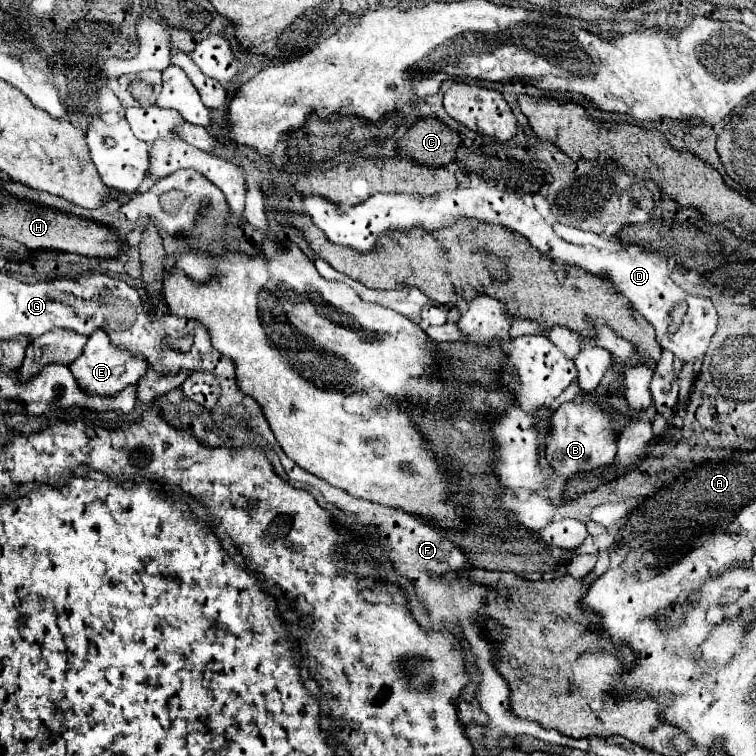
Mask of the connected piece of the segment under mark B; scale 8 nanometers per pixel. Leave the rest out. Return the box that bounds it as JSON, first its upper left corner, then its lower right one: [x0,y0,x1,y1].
[544,399,616,477]

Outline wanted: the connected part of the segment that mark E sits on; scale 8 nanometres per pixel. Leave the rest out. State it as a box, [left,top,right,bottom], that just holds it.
[70,331,148,397]

